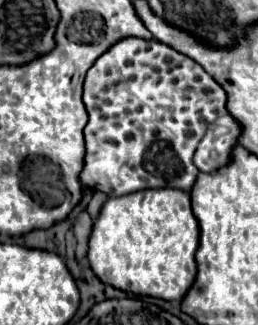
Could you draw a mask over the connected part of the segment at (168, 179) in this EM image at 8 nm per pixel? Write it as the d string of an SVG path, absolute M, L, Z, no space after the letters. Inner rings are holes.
M140 37L120 39L96 59L84 81L90 121L84 129L86 165L80 181L110 197L162 187L190 191L200 171L212 173L232 161L242 125L226 115L226 99L226 91L198 63L170 45Z

